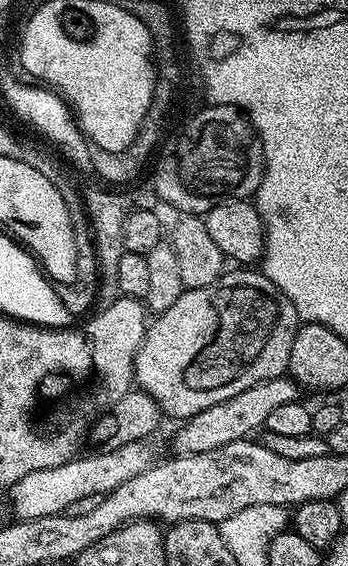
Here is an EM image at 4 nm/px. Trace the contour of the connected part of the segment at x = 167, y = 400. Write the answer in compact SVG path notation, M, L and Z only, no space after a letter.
M233 267L230 273L229 270L222 272L220 279L207 287L186 289L183 295L179 295L179 299L175 299L172 307L167 307L167 311L156 314L148 322L145 337L141 341L137 358L133 364L136 388L151 395L151 399L155 399L155 403L166 418L188 419L194 417L199 415L199 411L207 411L207 407L215 407L215 403L223 403L223 399L231 399L231 395L239 395L239 391L247 391L247 387L255 387L255 383L286 376L291 359L291 343L295 343L298 328L299 318L291 299L287 299L287 295L283 295L283 291L279 291L279 287L275 287L275 283L271 283L271 279L267 279L264 273L253 267Z

